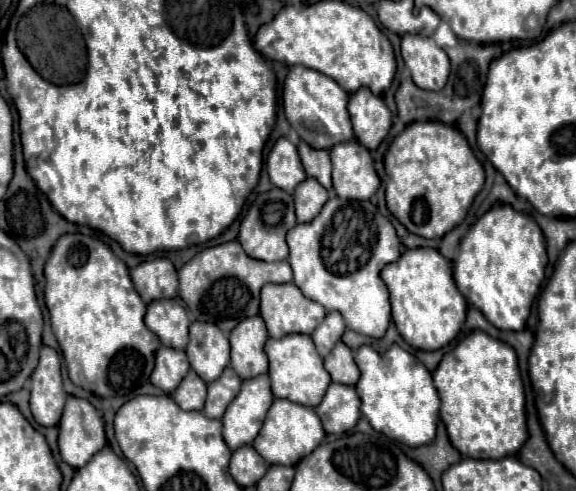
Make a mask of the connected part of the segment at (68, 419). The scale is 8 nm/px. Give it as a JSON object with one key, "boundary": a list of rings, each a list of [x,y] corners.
{"boundary":[[[69,395],[59,421],[59,451],[63,461],[79,469],[105,445],[103,421],[97,409],[87,399]]]}

